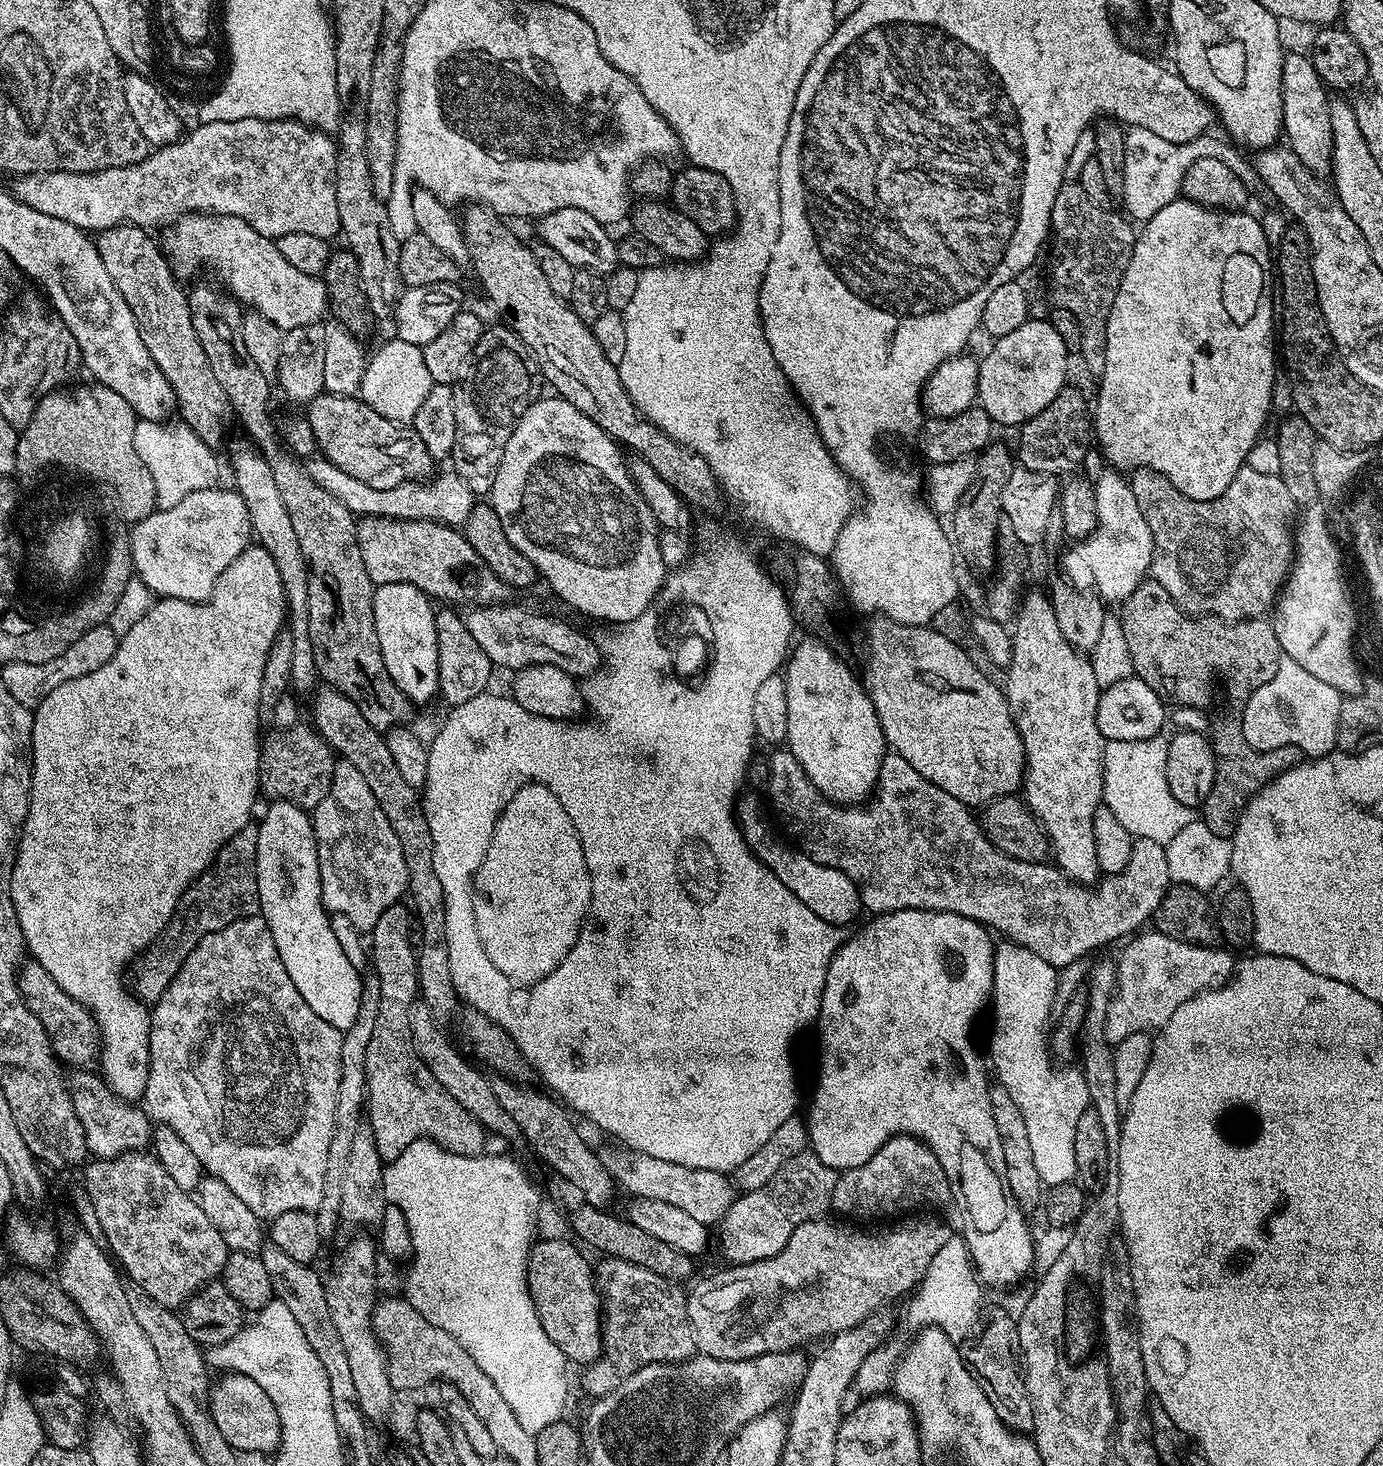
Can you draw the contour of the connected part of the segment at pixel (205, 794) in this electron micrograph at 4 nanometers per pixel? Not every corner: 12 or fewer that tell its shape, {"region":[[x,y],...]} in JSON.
{"region":[[250,546],[32,712],[10,898],[144,1095],[126,969],[253,819]]}

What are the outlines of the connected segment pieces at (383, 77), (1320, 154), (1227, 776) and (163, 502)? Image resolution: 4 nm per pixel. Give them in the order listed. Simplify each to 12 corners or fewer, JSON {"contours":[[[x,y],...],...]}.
{"contours":[[[385,35],[370,74],[366,162],[393,195],[401,37]],[[1311,55],[1282,62],[1287,147],[1321,178],[1332,159],[1329,89]],[[1235,715],[1210,732],[1216,769],[1202,819],[1236,833],[1249,800],[1277,772],[1280,752],[1246,742]],[[137,419],[156,507],[217,483],[213,445],[183,422]]]}

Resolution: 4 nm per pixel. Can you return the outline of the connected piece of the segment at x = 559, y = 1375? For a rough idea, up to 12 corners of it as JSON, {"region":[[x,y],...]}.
{"region":[[433,1140],[385,1167],[403,1299],[538,1433],[570,1364],[536,1313],[520,1220],[468,1248],[480,1168]]}

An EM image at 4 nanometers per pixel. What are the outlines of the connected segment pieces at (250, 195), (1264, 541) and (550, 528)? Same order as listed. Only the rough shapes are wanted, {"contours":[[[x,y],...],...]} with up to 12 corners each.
{"contours":[[[300,120],[197,123],[142,162],[26,172],[89,234],[191,212],[341,235],[337,141]],[[1242,467],[1213,500],[1135,469],[1151,579],[1189,614],[1263,617],[1298,506]],[[555,394],[490,493],[560,600],[661,595],[661,529],[611,436]]]}

